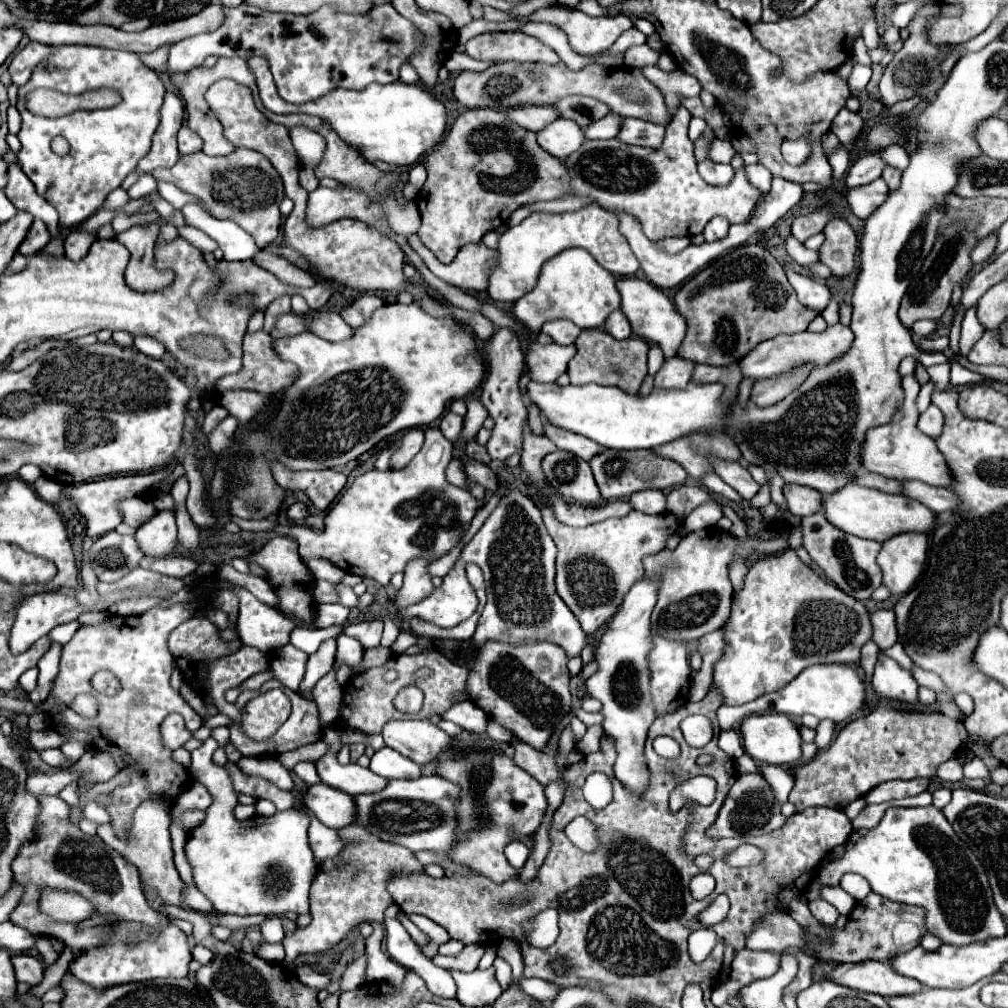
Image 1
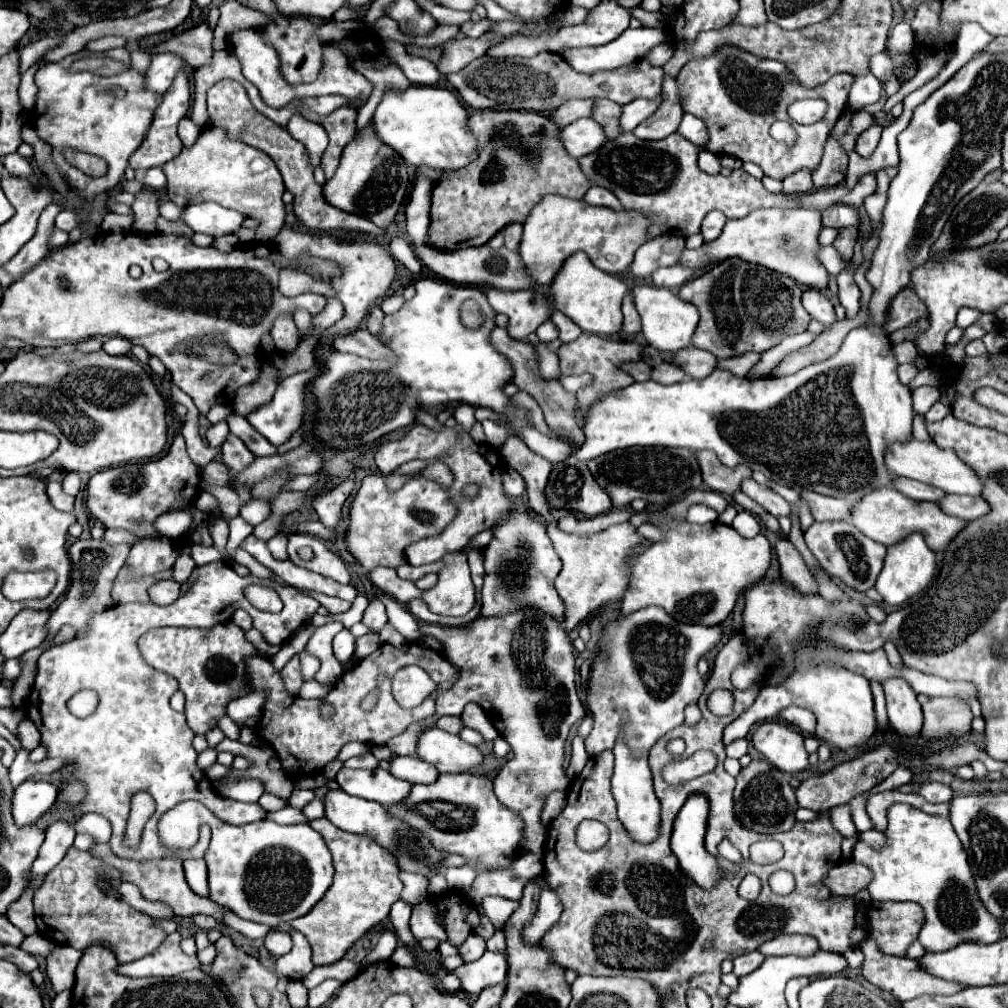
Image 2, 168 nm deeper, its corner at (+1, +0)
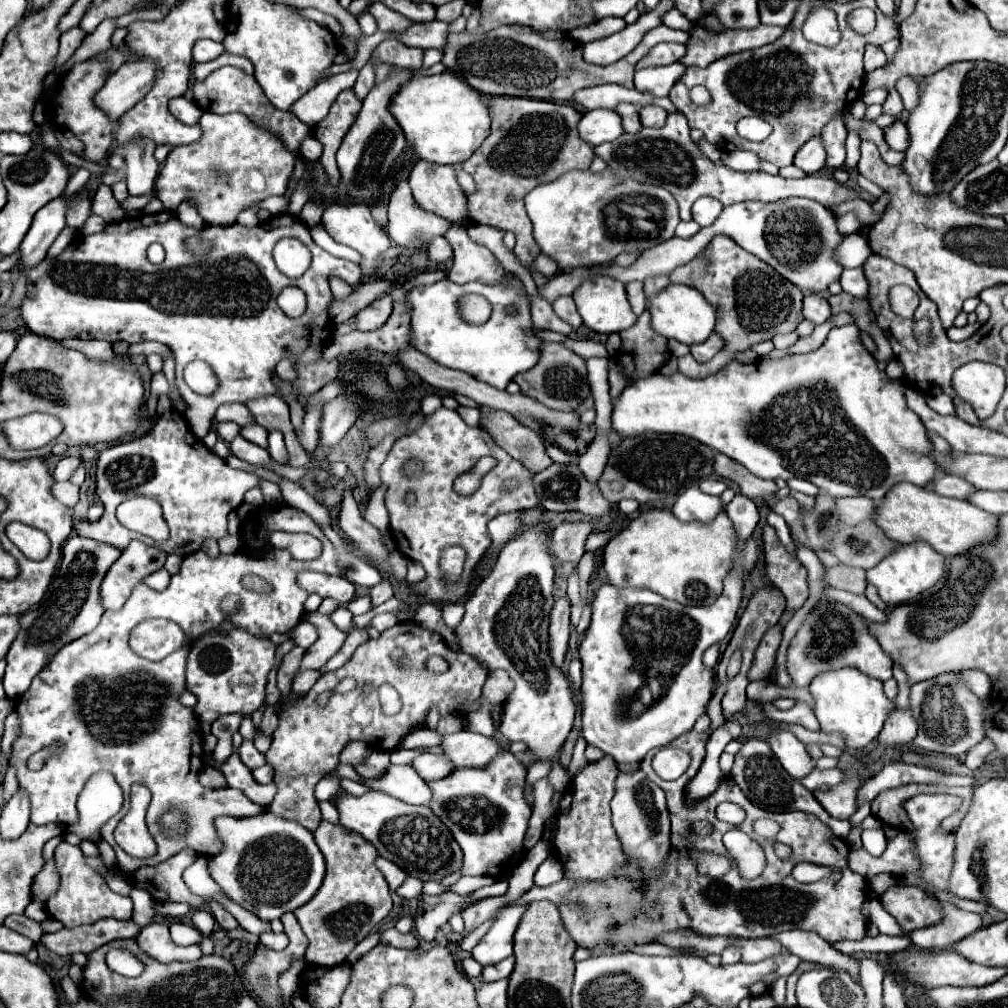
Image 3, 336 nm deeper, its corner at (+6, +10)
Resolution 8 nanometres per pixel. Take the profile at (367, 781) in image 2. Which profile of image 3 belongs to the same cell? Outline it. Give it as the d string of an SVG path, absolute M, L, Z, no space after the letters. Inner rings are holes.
M390 765L384 775L376 779L362 779L362 783L368 789L384 791L410 805L424 805L432 797L426 781L408 765Z

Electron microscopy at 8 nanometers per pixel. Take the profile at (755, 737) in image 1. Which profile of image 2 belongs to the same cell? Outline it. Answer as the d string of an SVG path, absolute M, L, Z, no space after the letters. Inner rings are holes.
M761 723L753 735L753 745L773 767L783 773L795 775L809 765L803 735L785 723Z

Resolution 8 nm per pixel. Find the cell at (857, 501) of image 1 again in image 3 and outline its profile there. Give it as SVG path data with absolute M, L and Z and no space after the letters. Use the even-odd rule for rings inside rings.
M912 483L894 485L884 499L876 501L872 521L896 543L926 541L946 557L954 557L956 553L968 551L972 545L986 543L996 537L996 517L992 513L984 513L968 501L942 497Z

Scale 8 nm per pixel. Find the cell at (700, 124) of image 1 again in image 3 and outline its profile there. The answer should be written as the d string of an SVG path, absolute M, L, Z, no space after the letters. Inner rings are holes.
M600 85L600 87L588 87L588 89L580 89L574 93L572 97L574 105L576 107L582 107L584 111L590 111L590 109L598 109L598 107L604 107L604 109L614 109L618 103L622 101L628 101L628 103L634 103L636 107L644 107L644 105L660 105L664 107L668 113L676 113L678 109L674 109L672 101L668 97L662 97L662 99L656 99L656 97L650 97L646 93L638 93L636 89L626 89L626 87L620 87L620 85Z

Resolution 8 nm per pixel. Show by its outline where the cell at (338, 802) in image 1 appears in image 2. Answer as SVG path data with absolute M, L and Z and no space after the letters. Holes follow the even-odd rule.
M329 791L325 797L325 817L339 829L347 831L347 833L355 833L355 835L367 835L369 839L373 839L377 845L381 845L383 849L387 849L389 853L395 855L399 867L403 871L409 873L425 873L431 875L435 873L435 867L441 859L445 859L445 851L435 849L433 843L427 839L425 833L409 827L405 821L397 819L395 815L391 815L381 803L375 801L367 801L361 797L351 797L345 791Z

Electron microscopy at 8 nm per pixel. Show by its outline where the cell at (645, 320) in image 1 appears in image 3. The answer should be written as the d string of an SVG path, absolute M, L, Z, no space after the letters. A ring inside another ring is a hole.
M670 283L666 289L662 289L660 293L652 295L648 299L648 307L650 311L650 325L652 329L666 337L666 339L672 339L674 335L670 333L678 333L678 339L680 343L686 343L686 345L694 345L694 343L702 343L706 341L706 337L714 331L714 309L712 305L708 305L708 301L692 287L688 285L674 285Z

